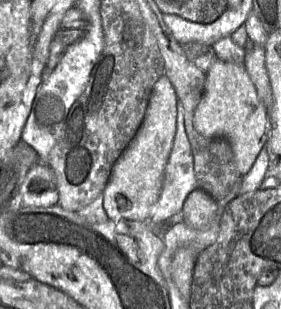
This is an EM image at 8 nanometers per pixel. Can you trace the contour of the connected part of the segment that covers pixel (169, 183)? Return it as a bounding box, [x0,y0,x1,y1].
[150,99,198,225]

